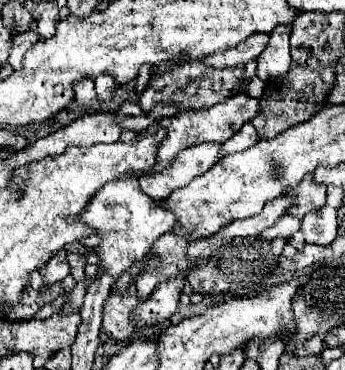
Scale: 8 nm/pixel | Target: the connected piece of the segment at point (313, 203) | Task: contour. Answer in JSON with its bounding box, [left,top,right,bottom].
[288,175,326,217]

